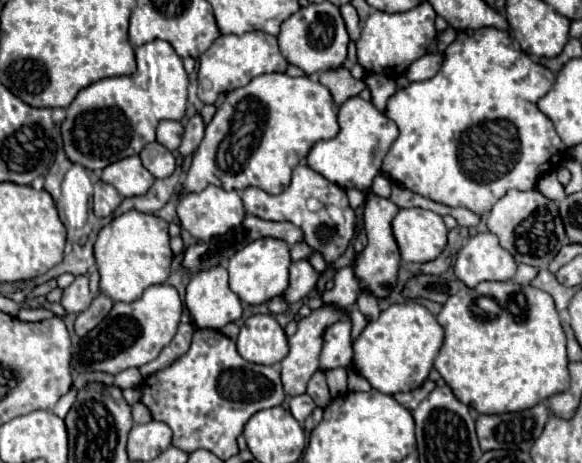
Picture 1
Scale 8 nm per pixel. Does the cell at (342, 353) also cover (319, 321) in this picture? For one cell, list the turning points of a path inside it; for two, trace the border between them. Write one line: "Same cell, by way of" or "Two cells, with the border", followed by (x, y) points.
Two cells, with the border (321, 369), (320, 355), (325, 330), (345, 316)

